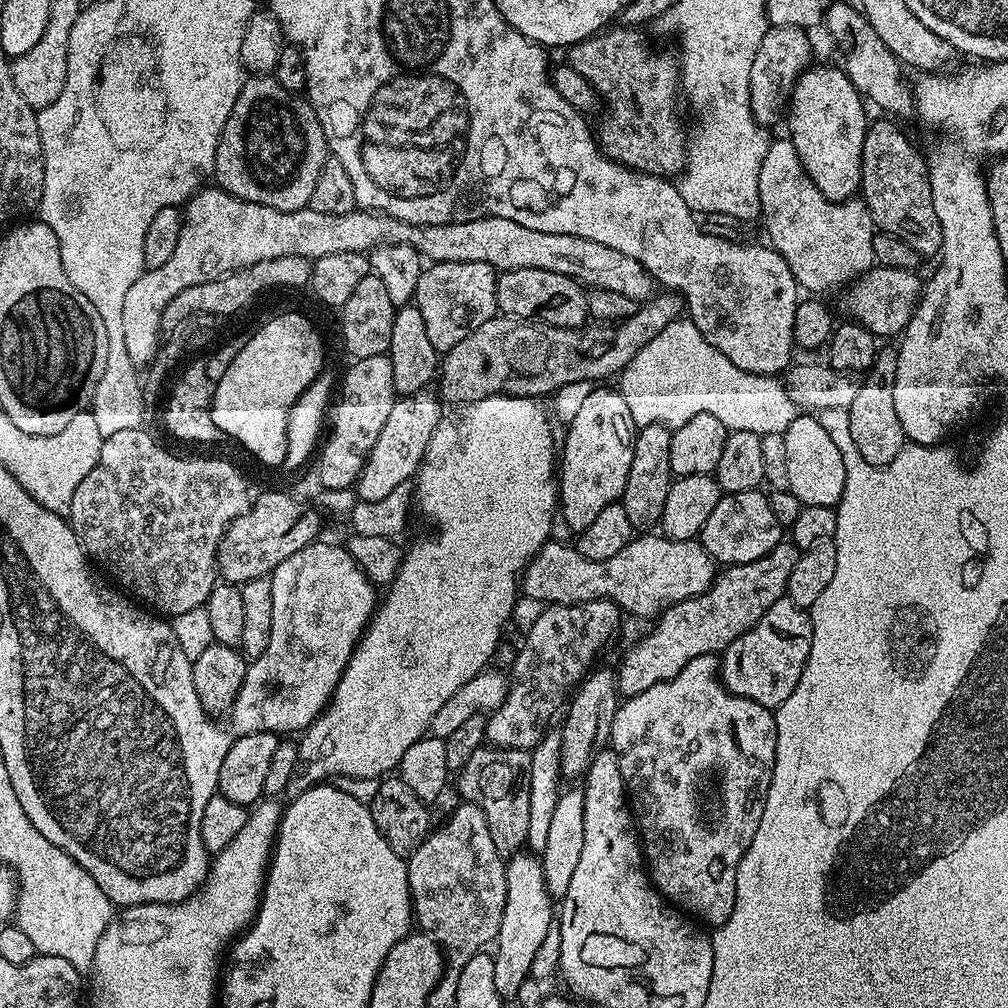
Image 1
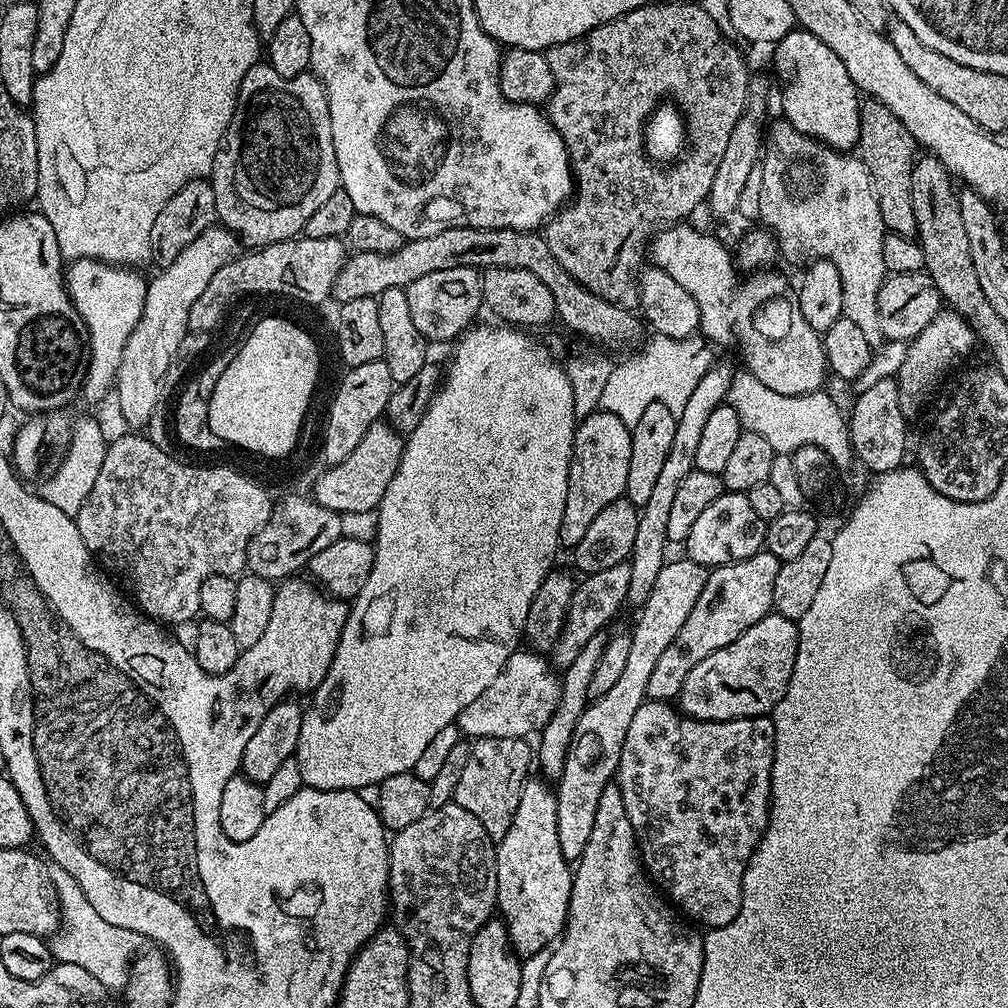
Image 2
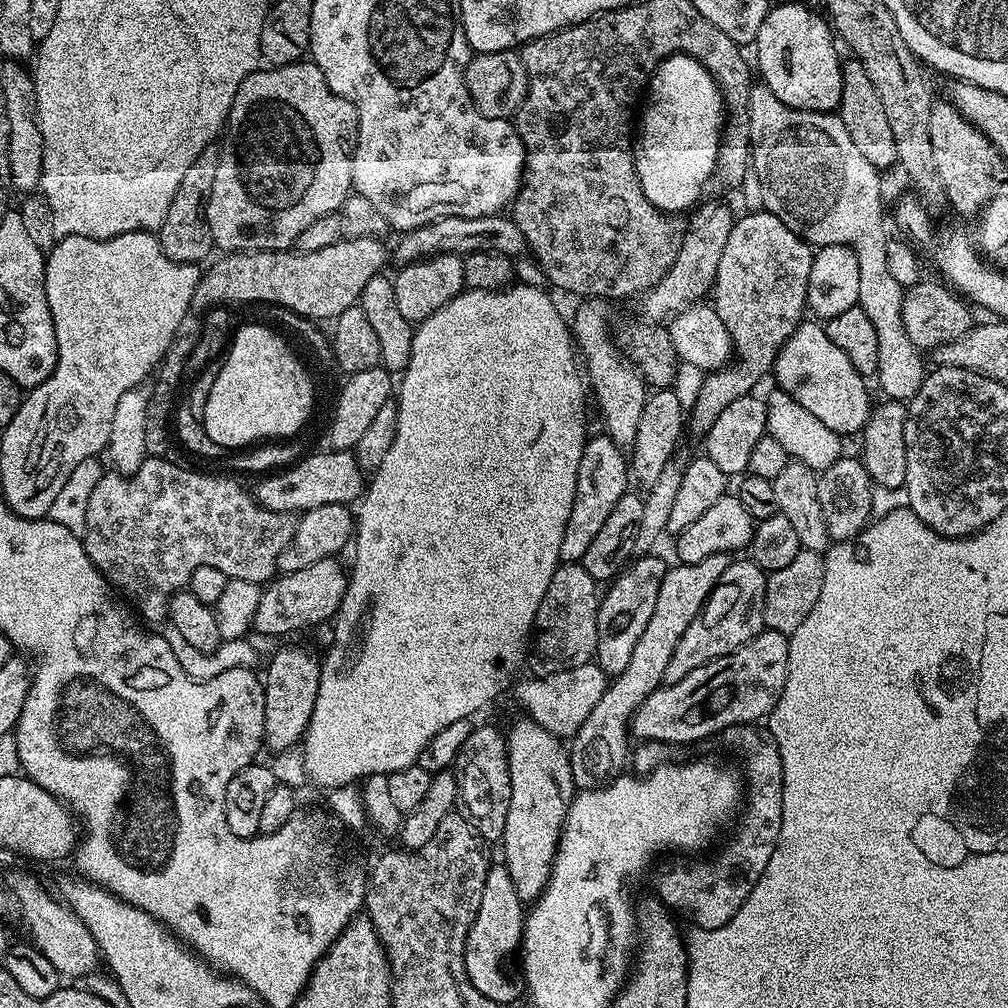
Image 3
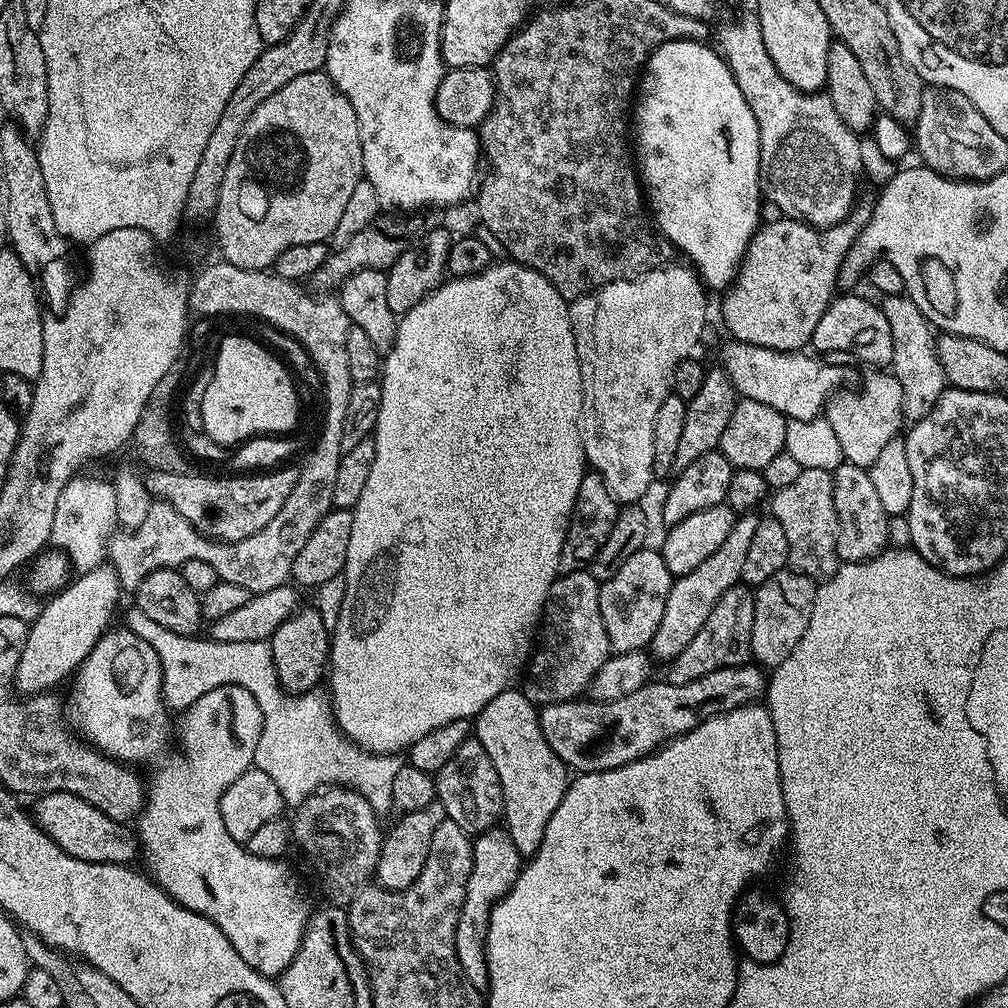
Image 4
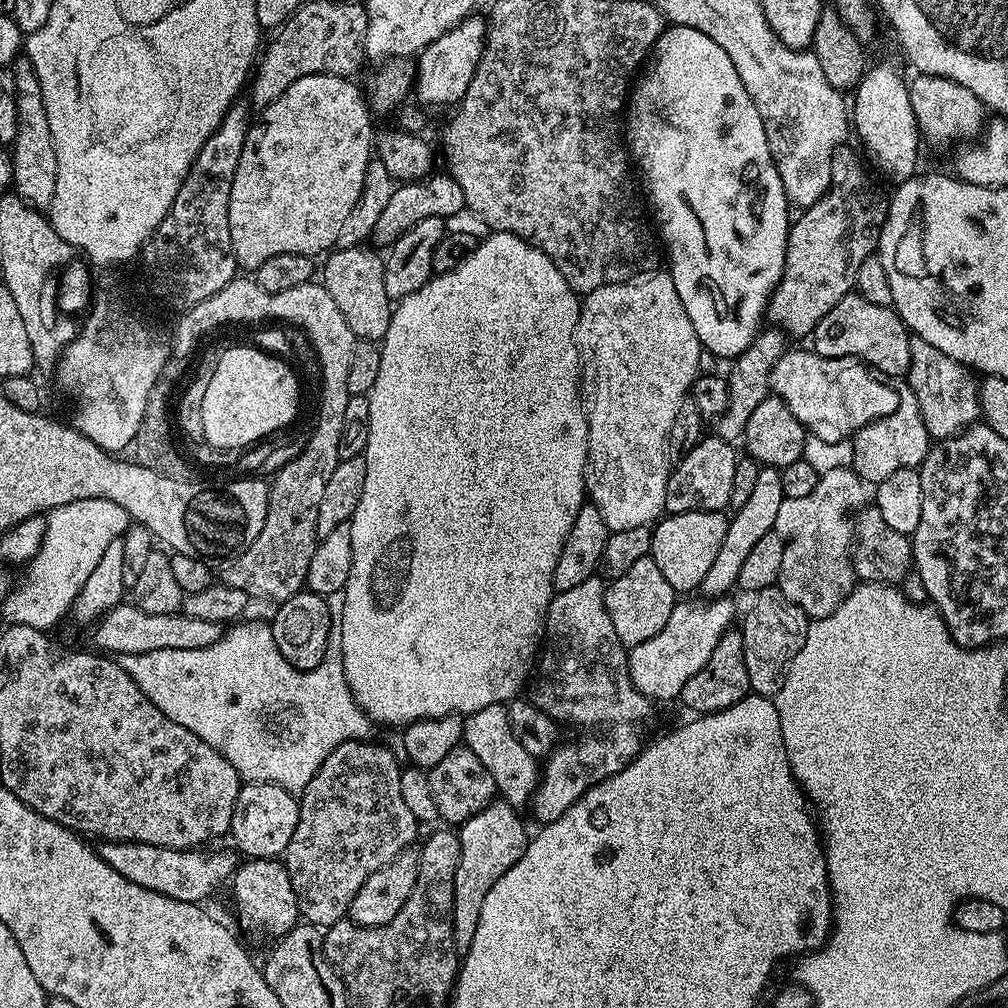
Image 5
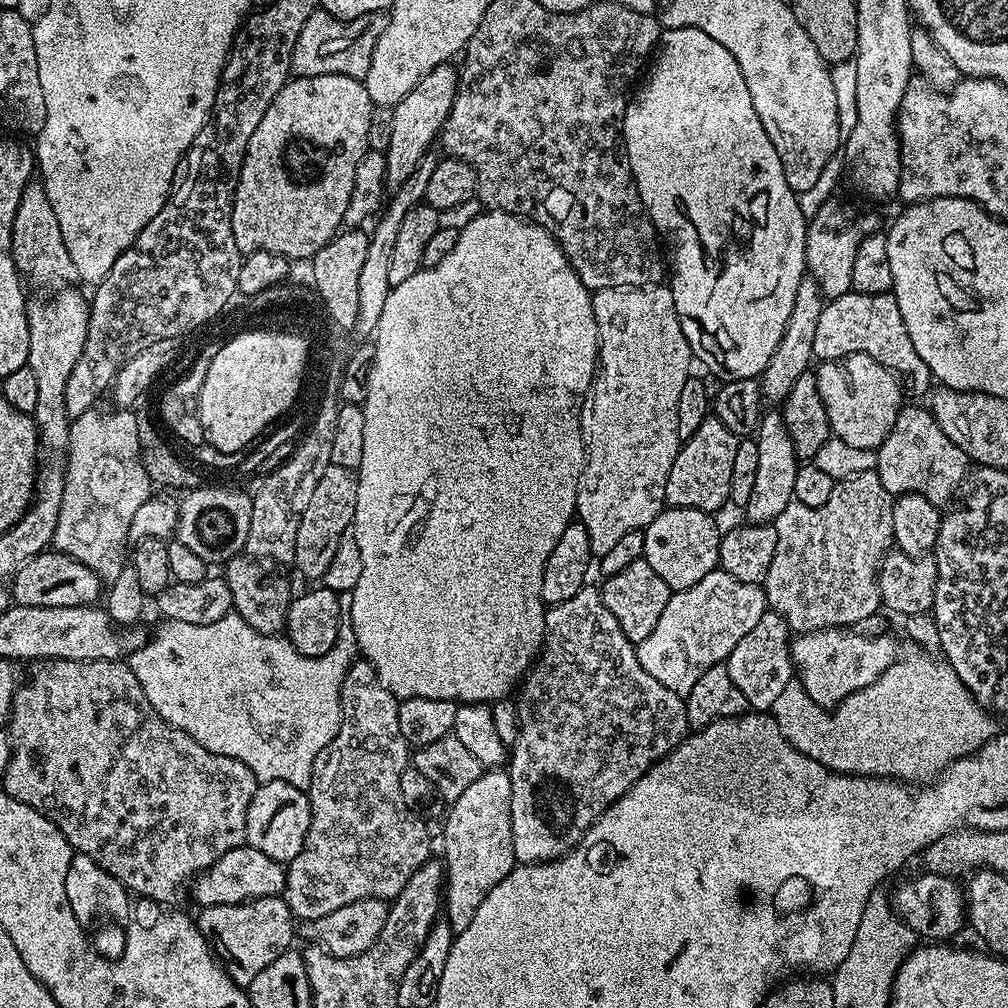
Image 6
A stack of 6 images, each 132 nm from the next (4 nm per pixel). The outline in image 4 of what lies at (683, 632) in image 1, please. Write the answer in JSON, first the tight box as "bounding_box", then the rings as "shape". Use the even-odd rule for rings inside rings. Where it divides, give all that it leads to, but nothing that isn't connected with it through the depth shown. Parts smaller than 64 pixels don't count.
{"bounding_box":[667,586,756,684],"shape":[[[737,586],[726,590],[722,598],[710,610],[710,618],[706,618],[706,626],[694,634],[690,646],[682,650],[682,654],[675,656],[667,665],[669,684],[685,684],[694,682],[698,678],[706,678],[716,670],[736,668],[739,664],[749,663],[752,656],[750,634],[754,626],[754,602],[756,601],[753,589],[748,586]]]}

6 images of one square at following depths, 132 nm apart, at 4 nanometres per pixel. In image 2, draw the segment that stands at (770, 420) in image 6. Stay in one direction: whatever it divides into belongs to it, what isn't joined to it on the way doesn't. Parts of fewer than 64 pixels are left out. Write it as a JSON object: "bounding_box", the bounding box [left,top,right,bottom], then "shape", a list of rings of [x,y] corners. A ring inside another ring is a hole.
{"bounding_box":[554,558,709,862],"shape":[[[672,558],[662,566],[650,596],[638,608],[640,617],[636,625],[631,625],[630,655],[622,675],[611,690],[595,697],[578,718],[566,754],[565,768],[554,788],[558,802],[558,846],[562,846],[562,854],[570,862],[579,861],[586,850],[586,842],[590,842],[590,834],[594,834],[598,798],[602,798],[602,790],[613,783],[616,767],[622,758],[622,742],[626,742],[626,729],[630,727],[634,714],[638,714],[638,706],[648,700],[646,684],[650,682],[650,674],[654,674],[658,658],[662,658],[666,646],[670,646],[678,630],[682,630],[690,610],[694,610],[694,602],[698,602],[698,594],[702,594],[708,574],[709,569],[703,564],[687,558]]]}

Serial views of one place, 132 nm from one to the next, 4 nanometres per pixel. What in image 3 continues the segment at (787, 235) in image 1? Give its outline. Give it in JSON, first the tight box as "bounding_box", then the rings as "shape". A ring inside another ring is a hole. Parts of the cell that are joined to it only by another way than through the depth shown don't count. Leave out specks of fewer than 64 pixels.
{"bounding_box":[748,86,926,402],"shape":[[[763,86],[753,87],[748,99],[748,139],[750,141],[750,168],[751,171],[758,174],[758,183],[762,186],[763,211],[774,214],[774,218],[782,218],[782,222],[786,222],[786,226],[790,226],[790,230],[794,230],[794,234],[801,236],[807,244],[813,246],[841,244],[850,250],[854,250],[854,254],[858,258],[858,306],[866,314],[866,318],[870,318],[871,325],[878,333],[878,366],[876,367],[875,379],[880,380],[880,388],[885,392],[883,395],[887,399],[901,402],[911,400],[924,381],[926,360],[921,349],[916,348],[914,342],[910,342],[910,334],[906,334],[906,326],[902,324],[902,302],[906,290],[902,286],[898,286],[898,281],[891,276],[886,263],[886,246],[890,236],[889,233],[884,233],[884,196],[880,193],[881,173],[874,166],[870,166],[870,162],[866,162],[866,158],[862,158],[858,146],[854,146],[854,142],[850,139],[850,130],[846,130],[846,126],[840,120],[839,115],[830,112],[803,112],[797,108],[791,108],[782,102],[778,102],[778,98],[774,98],[774,94],[770,94],[770,90]]]}

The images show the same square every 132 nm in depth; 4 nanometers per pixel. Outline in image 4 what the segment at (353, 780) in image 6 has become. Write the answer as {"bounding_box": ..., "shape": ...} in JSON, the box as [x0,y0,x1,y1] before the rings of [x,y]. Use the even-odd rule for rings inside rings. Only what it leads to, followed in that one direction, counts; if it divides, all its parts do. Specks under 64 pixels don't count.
{"bounding_box":[291,786,385,906],"shape":[[[329,786],[321,788],[313,796],[307,796],[295,809],[296,817],[291,817],[292,840],[308,855],[324,892],[329,896],[331,903],[336,906],[346,906],[352,901],[352,896],[359,888],[364,887],[373,879],[376,863],[380,860],[380,844],[385,833],[380,832],[381,817],[370,806],[370,802],[362,794],[352,788],[343,786]]]}

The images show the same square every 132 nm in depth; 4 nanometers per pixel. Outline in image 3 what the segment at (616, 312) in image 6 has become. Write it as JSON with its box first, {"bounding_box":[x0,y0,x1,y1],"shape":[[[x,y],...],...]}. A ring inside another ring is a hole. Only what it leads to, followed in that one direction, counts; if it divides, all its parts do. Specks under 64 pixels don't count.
{"bounding_box":[570,204,734,450],"shape":[[[724,204],[703,208],[695,213],[696,225],[685,231],[682,250],[678,250],[678,258],[674,258],[674,266],[670,266],[670,270],[656,283],[655,288],[643,297],[649,321],[663,321],[688,307],[689,304],[703,301],[716,283],[718,261],[722,258],[722,249],[726,247],[726,238],[730,238],[734,215],[732,216],[731,210]],[[600,302],[581,304],[584,305],[577,310],[576,317],[571,317],[570,320],[574,343],[582,357],[583,367],[586,369],[586,380],[590,385],[591,395],[592,392],[596,395],[596,404],[600,407],[601,418],[604,419],[603,431],[615,444],[628,450],[635,442],[638,420],[650,392],[646,387],[644,377],[628,363],[623,355],[614,351],[613,341],[612,344],[608,341],[608,320],[604,317],[603,308],[605,305]],[[612,348],[614,353],[612,353]]]}

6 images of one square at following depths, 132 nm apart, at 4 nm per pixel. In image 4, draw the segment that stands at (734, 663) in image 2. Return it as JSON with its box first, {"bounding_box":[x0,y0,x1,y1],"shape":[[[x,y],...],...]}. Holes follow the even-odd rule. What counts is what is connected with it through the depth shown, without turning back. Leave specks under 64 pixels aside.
{"bounding_box":[539,662,765,774],"shape":[[[749,662],[739,664],[736,668],[716,670],[714,674],[708,674],[706,678],[698,678],[694,682],[685,684],[649,682],[638,690],[634,690],[634,694],[626,694],[617,700],[583,704],[583,699],[577,698],[562,700],[555,704],[545,704],[539,709],[540,729],[546,742],[550,742],[550,750],[554,750],[554,754],[558,754],[560,761],[567,764],[569,769],[580,774],[605,772],[614,770],[618,766],[626,766],[630,762],[641,760],[644,756],[650,756],[653,752],[660,751],[671,740],[685,736],[687,732],[694,730],[702,722],[706,722],[711,716],[720,716],[735,708],[757,703],[765,692],[765,669]]]}

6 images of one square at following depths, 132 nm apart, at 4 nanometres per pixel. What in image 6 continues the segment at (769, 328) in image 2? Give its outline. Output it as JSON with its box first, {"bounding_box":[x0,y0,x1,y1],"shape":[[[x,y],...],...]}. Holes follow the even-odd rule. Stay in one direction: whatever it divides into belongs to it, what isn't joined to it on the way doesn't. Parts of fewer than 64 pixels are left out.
{"bounding_box":[874,407,970,505],"shape":[[[901,407],[890,434],[880,443],[879,448],[875,449],[875,454],[874,470],[882,486],[886,486],[893,498],[913,492],[922,494],[922,498],[926,498],[931,504],[951,505],[952,495],[959,490],[968,468],[970,472],[968,455],[958,450],[958,446],[954,446],[954,442],[950,442],[946,434],[942,434],[942,426],[938,426],[927,407]]]}

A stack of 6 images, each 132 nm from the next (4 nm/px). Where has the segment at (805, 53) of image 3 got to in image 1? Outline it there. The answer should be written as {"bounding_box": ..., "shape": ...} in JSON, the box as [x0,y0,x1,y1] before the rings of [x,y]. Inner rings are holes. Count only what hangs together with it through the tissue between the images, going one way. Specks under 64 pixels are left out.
{"bounding_box":[786,67,870,202],"shape":[[[809,67],[794,86],[786,113],[787,135],[806,174],[824,197],[834,202],[851,200],[860,192],[862,142],[870,123],[870,116],[864,113],[866,100],[843,67],[816,67]]]}

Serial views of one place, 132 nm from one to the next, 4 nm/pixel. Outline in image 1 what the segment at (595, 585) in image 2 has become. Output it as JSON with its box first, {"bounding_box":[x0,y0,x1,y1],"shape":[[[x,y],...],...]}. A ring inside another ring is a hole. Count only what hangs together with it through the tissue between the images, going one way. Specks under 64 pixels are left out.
{"bounding_box":[485,600,622,751],"shape":[[[609,600],[545,607],[539,618],[526,630],[524,644],[512,666],[513,682],[509,685],[507,697],[503,700],[502,706],[496,708],[485,721],[485,739],[493,747],[532,751],[549,731],[552,718],[561,713],[579,682],[593,669],[594,659],[617,632],[620,616],[622,617],[622,610]]]}

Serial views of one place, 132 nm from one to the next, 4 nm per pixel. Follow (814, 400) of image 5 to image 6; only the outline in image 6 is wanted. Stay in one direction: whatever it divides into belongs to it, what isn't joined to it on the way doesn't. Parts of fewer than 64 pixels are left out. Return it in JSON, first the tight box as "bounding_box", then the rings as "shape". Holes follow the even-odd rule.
{"bounding_box":[815,354,902,450],"shape":[[[850,354],[844,357],[842,363],[826,360],[819,367],[815,369],[818,394],[822,398],[822,406],[826,406],[826,418],[832,427],[832,436],[842,442],[850,442],[850,446],[862,446],[873,450],[879,448],[880,443],[890,434],[902,407],[899,380],[890,370],[886,370],[866,354]]]}

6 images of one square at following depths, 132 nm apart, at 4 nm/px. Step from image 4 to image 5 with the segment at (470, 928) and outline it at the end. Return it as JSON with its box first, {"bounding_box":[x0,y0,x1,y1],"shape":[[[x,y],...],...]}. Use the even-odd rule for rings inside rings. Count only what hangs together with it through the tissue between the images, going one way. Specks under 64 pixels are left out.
{"bounding_box":[458,802,526,886],"shape":[[[493,802],[474,814],[465,824],[458,828],[458,868],[461,873],[476,872],[476,876],[484,886],[494,883],[499,876],[524,852],[526,835],[524,828],[516,818],[517,813],[510,805]]]}

